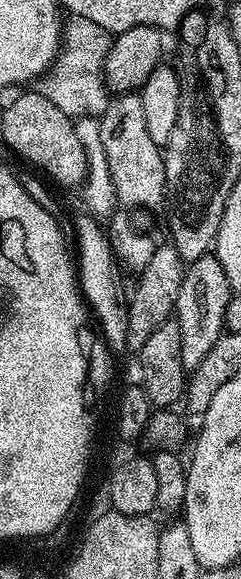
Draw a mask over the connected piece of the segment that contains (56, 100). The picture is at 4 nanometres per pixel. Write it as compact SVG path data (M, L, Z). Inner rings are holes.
M76 16L64 19L61 49L57 51L57 59L44 75L43 93L68 118L94 118L107 108L111 94L105 84L105 58L109 55L110 45L109 31L99 28L95 20Z

